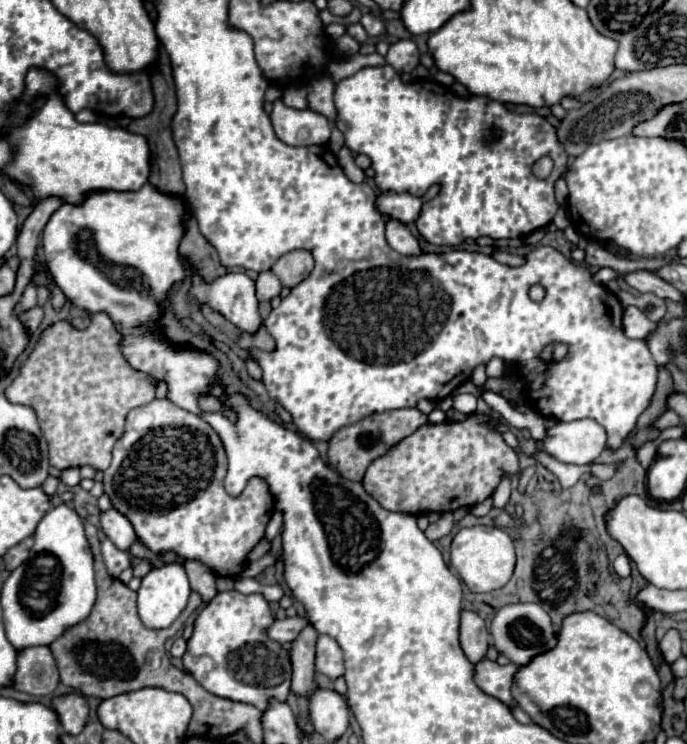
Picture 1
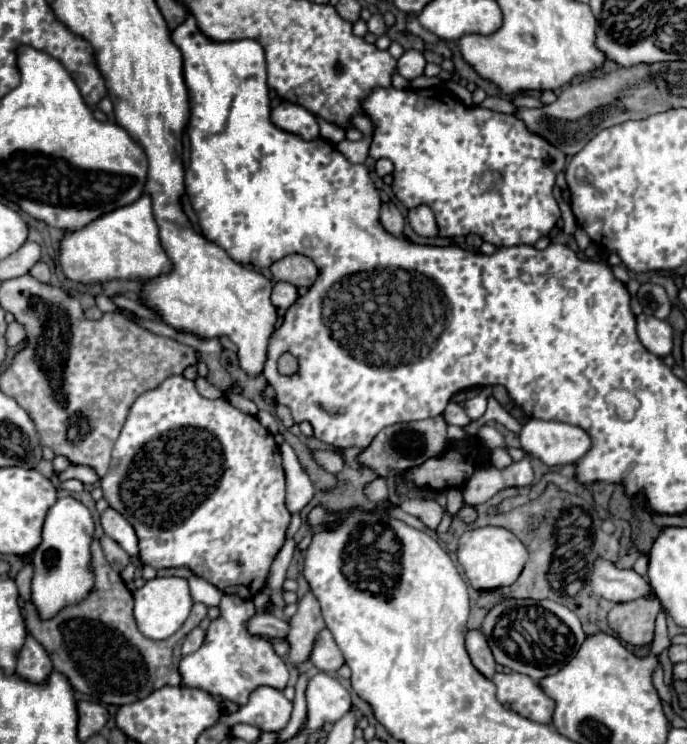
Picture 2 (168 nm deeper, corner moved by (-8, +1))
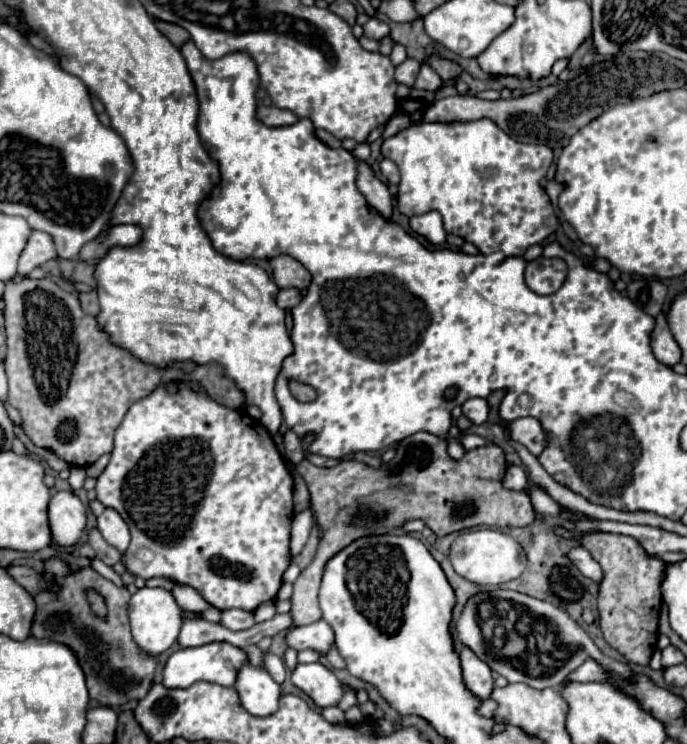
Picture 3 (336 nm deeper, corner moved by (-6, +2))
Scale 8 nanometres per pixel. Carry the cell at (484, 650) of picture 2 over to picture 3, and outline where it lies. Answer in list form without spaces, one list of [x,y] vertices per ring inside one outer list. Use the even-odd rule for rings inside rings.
[[[461,649],[461,671],[465,687],[479,699],[489,699],[493,691],[493,677],[487,663],[483,663],[471,649]]]

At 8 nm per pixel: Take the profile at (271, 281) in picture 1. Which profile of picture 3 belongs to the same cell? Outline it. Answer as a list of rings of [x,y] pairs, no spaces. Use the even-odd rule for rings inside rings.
[[[281,289],[277,295],[277,305],[281,309],[293,309],[301,301],[301,293],[297,289]]]

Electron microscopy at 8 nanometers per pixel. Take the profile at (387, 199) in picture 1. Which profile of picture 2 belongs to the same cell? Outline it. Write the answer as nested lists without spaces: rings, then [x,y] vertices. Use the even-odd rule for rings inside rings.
[[[417,206],[415,210],[409,210],[407,214],[411,228],[419,234],[419,236],[437,236],[437,224],[435,224],[435,216],[431,214],[429,206]]]

